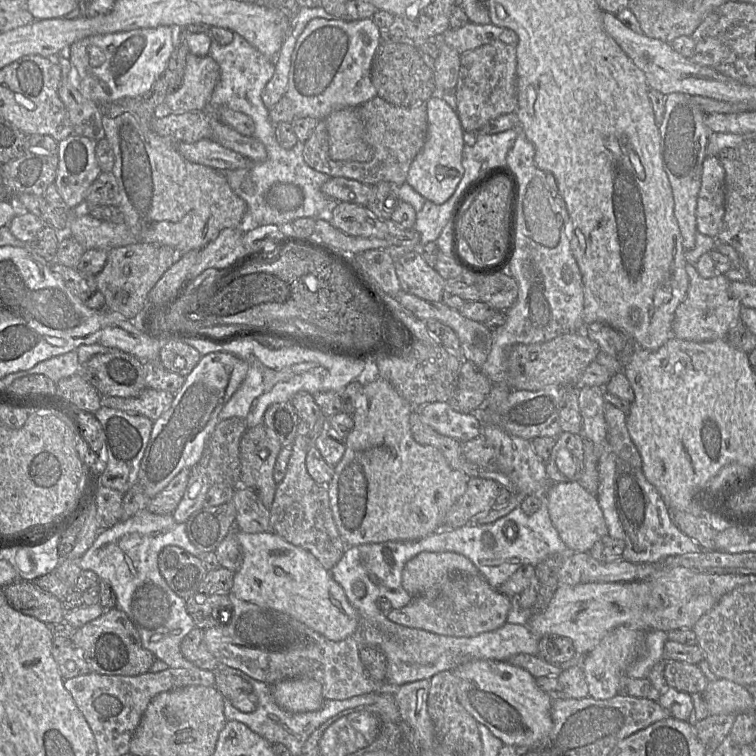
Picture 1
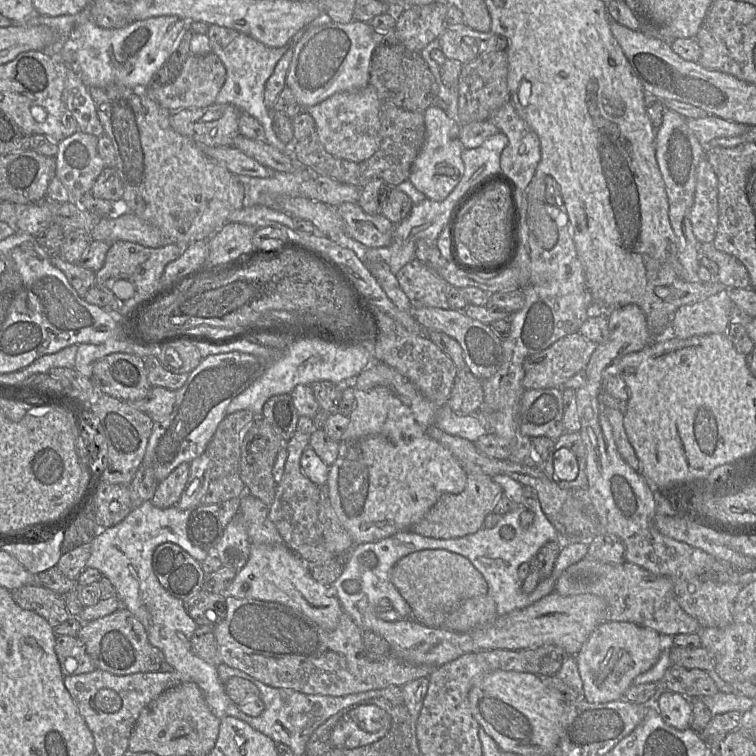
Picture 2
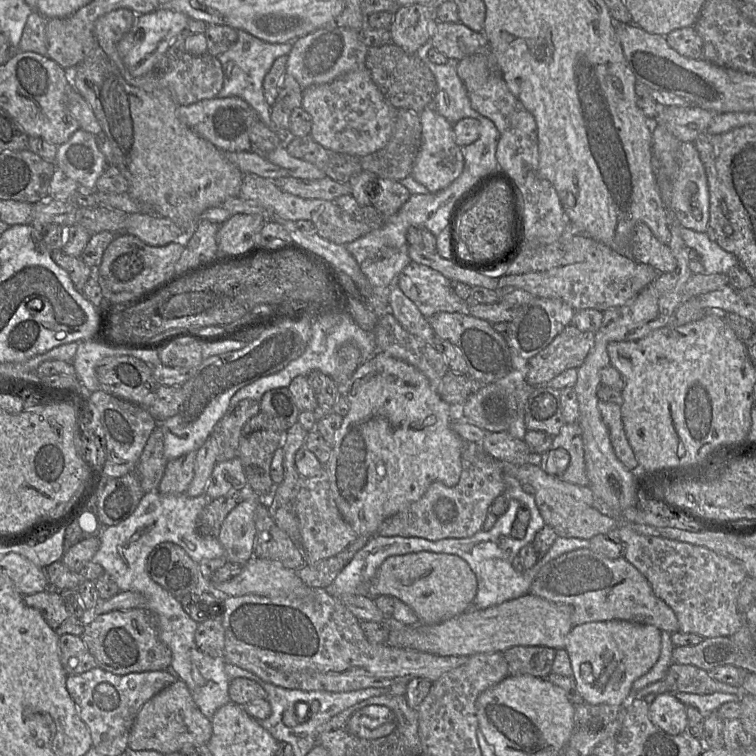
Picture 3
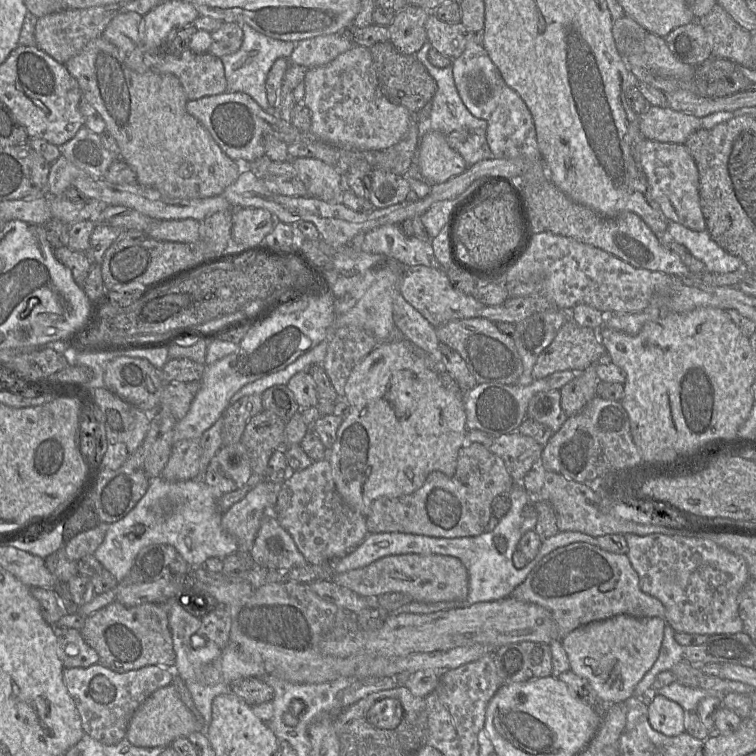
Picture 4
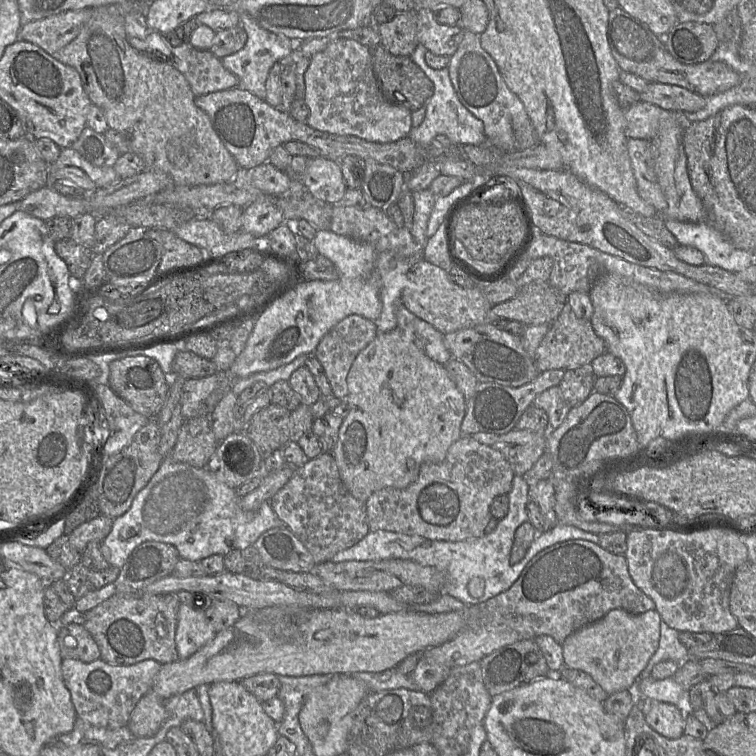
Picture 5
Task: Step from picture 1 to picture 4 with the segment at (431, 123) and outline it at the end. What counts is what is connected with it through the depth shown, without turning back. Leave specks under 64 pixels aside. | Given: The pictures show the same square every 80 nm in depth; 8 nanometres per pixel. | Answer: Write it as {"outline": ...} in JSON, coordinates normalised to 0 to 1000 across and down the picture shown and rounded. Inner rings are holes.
{"outline":[[[582,173],[562,176],[554,188],[553,221],[562,239],[581,243],[608,231],[618,224],[610,204],[593,188]]]}

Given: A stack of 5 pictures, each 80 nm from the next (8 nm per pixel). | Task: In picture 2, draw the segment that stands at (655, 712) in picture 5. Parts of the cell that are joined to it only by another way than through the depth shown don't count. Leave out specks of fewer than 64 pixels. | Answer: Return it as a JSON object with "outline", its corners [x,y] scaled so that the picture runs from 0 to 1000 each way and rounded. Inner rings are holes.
{"outline":[[[881,913],[872,921],[868,937],[881,958],[903,967],[913,962],[914,929],[914,923]]]}

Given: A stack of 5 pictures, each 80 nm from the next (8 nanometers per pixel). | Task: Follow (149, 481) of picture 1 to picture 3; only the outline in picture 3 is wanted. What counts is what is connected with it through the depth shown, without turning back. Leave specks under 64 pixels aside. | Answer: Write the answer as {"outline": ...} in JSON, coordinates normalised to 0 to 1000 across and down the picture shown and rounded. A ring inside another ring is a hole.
{"outline":[[[376,423],[347,435],[345,442],[317,463],[270,475],[241,512],[241,533],[233,549],[209,558],[217,578],[217,602],[222,610],[261,597],[300,545],[308,522],[345,499],[376,488],[396,474],[407,458],[415,423]]]}

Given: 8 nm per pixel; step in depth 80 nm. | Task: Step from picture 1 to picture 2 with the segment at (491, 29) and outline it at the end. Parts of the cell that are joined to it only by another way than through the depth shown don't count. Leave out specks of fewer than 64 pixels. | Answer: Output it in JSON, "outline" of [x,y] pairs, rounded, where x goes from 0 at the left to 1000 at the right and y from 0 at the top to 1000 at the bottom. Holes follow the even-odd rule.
{"outline":[[[590,34],[578,50],[581,65],[590,78],[603,79],[611,86],[649,67],[669,67],[669,50],[651,42],[632,42],[619,34]]]}

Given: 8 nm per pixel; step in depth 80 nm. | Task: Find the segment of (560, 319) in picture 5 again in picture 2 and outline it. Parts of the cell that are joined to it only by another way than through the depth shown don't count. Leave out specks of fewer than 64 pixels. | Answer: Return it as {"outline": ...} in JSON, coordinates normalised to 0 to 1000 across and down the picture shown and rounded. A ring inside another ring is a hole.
{"outline":[[[759,439],[738,448],[721,463],[696,472],[692,479],[693,515],[742,513],[751,501],[774,488],[788,458],[787,452],[774,447],[766,439]]]}

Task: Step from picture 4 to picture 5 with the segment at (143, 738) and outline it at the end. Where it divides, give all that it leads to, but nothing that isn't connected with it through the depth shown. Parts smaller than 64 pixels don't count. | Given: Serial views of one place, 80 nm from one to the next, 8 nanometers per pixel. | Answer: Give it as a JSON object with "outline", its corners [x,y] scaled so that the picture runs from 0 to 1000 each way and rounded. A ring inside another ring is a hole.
{"outline":[[[198,914],[183,927],[168,959],[179,975],[196,976],[209,968],[220,948],[217,926]]]}

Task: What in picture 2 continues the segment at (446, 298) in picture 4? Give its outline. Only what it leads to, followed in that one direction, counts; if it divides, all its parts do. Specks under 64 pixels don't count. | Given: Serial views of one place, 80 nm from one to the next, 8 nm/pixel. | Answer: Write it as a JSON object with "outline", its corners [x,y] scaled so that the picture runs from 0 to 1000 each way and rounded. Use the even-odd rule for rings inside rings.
{"outline":[[[550,340],[533,352],[524,365],[545,406],[595,409],[591,389],[597,378],[575,356]]]}

